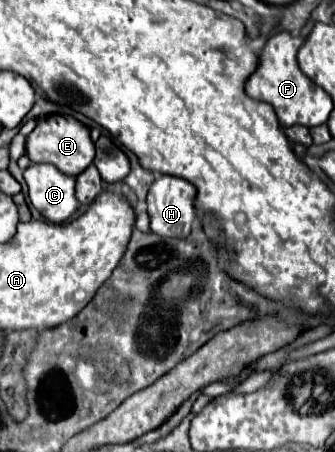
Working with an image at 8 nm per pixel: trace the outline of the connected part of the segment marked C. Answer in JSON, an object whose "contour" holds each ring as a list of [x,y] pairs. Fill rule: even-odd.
{"contour":[[[30,165],[24,171],[24,179],[28,185],[28,197],[32,205],[52,223],[64,223],[68,221],[80,207],[76,199],[76,177],[68,177],[62,171],[58,171],[52,165]]]}

